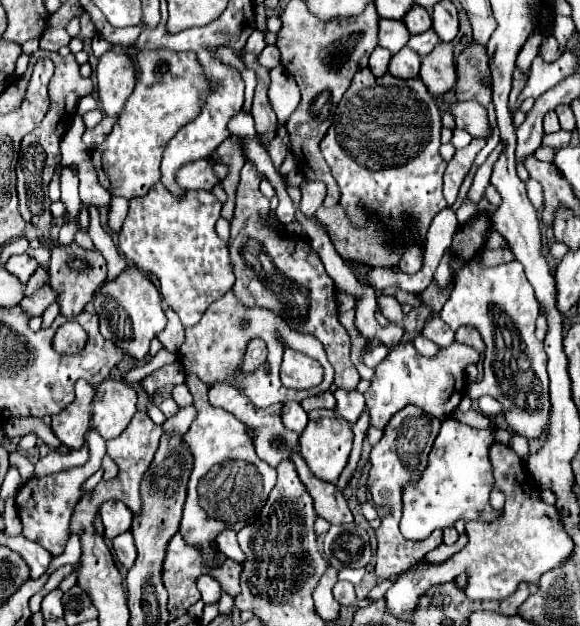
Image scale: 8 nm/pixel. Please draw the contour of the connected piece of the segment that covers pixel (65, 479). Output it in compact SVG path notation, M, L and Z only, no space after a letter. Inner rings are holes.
M90 427L90 459L84 467L60 471L56 475L48 475L48 477L42 477L42 479L34 477L26 485L20 487L20 491L16 495L16 507L18 507L22 527L24 527L24 531L22 531L24 537L40 543L52 555L60 555L64 551L64 545L68 541L68 525L70 525L68 521L72 517L74 505L84 495L82 483L100 469L104 455L106 455L106 441L94 427Z

